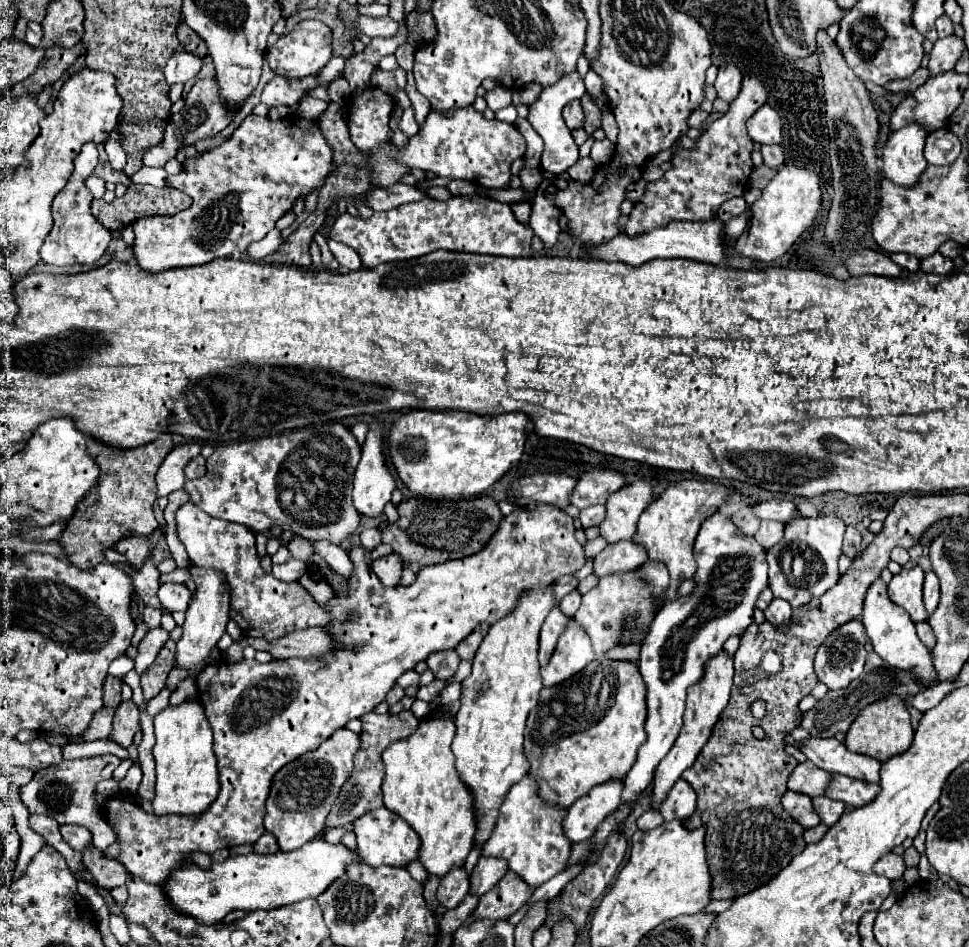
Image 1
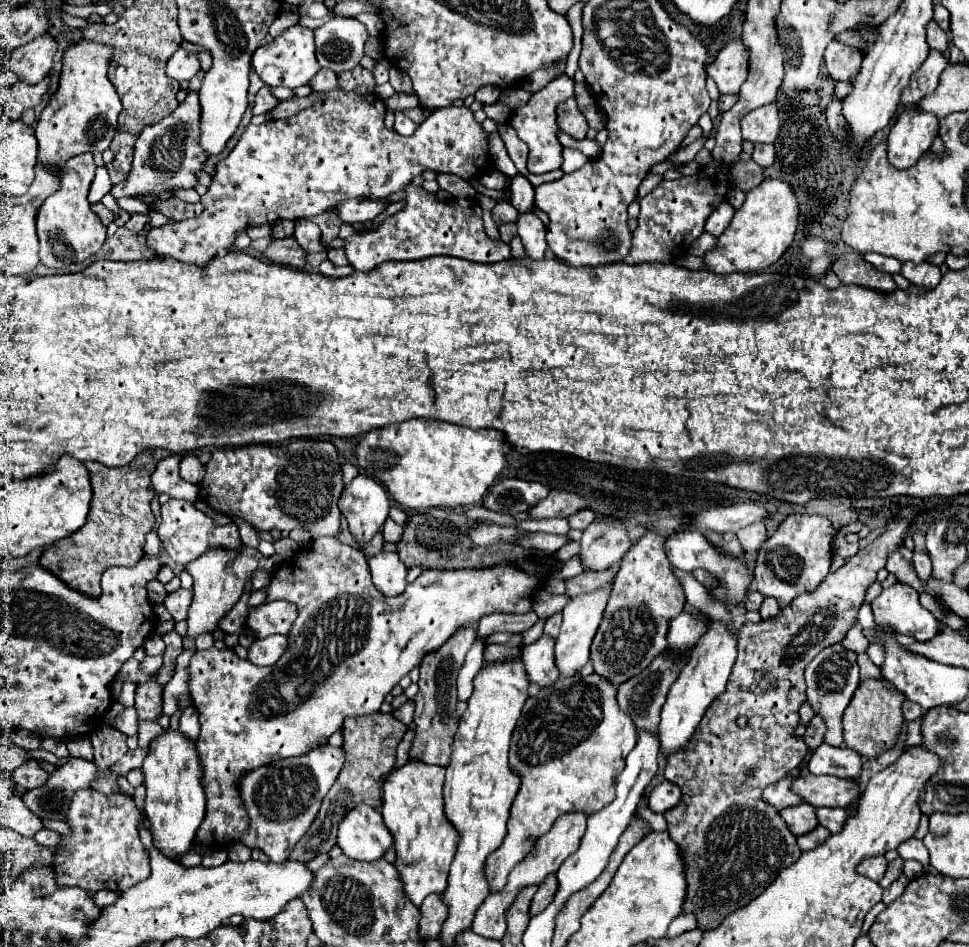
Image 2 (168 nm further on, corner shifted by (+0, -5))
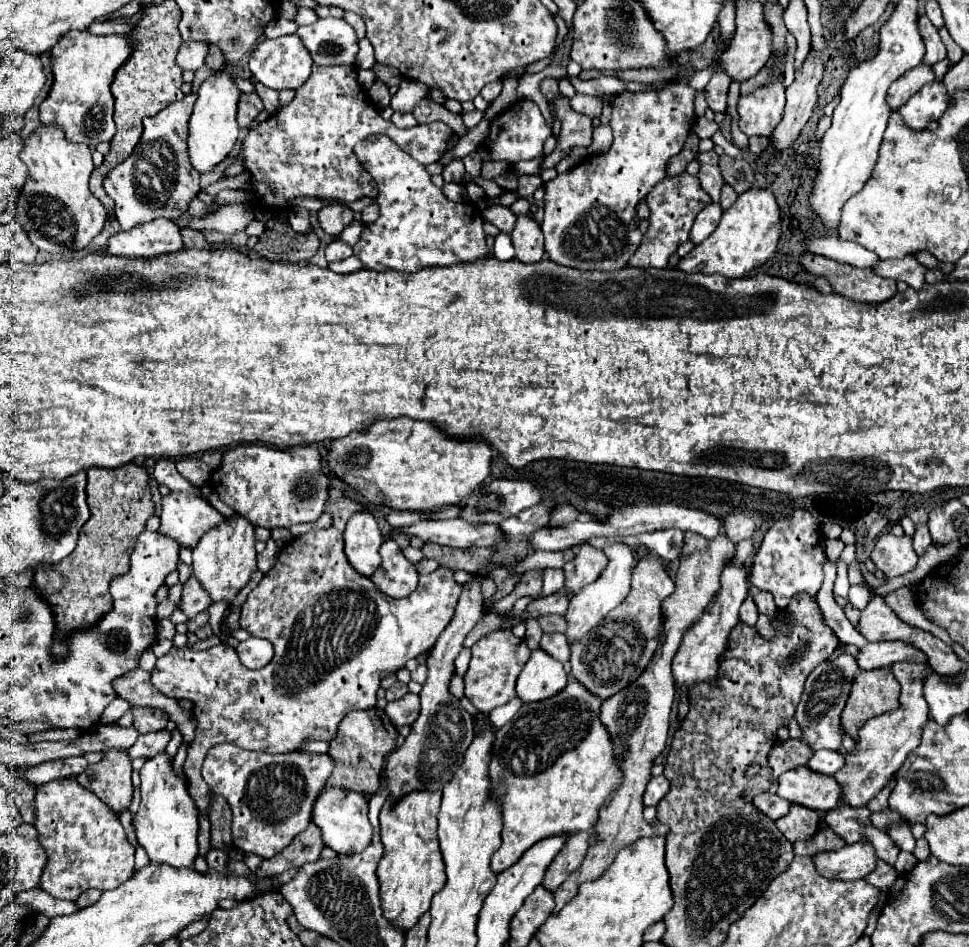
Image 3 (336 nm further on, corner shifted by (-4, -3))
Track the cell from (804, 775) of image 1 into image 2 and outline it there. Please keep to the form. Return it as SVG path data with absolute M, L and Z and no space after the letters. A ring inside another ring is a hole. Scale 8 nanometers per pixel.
M794 775L782 777L778 783L770 785L768 789L764 789L764 795L762 795L762 797L764 797L770 805L774 805L778 811L784 809L784 807L792 807L792 805L802 803L804 799L792 791L794 779L796 779Z

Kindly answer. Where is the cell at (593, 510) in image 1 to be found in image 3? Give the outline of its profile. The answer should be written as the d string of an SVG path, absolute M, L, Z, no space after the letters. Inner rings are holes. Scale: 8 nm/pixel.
M556 503L552 513L550 513L550 527L554 525L562 525L562 523L568 523L568 521L576 521L578 519L578 511L572 507L572 505L562 505L562 503Z

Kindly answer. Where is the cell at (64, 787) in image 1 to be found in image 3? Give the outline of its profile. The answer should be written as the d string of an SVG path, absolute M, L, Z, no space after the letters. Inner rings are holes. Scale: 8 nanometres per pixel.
M166 729L154 733L154 735L140 735L136 739L136 743L128 749L128 755L130 755L130 759L138 759L138 757L152 759L166 749L168 741L170 741L170 731L166 731Z

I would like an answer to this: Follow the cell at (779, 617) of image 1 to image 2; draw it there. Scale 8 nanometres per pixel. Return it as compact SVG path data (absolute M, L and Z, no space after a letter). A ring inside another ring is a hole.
M766 597L766 599L764 599L764 603L762 603L762 609L760 609L762 619L764 619L764 621L768 621L768 619L776 617L778 613L780 613L778 601L774 601L774 597L772 597L772 599L770 599L770 597Z

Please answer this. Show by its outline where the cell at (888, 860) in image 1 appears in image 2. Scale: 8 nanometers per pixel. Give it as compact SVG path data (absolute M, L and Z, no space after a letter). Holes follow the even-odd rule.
M872 857L872 859L862 861L862 865L858 867L858 873L862 873L864 877L870 877L874 881L880 881L884 877L886 869L888 869L886 857Z

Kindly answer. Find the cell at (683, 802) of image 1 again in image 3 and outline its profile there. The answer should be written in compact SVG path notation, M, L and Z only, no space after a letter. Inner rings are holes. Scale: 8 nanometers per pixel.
M658 775L658 777L652 777L648 787L646 787L646 793L644 793L644 807L650 807L650 805L656 805L664 795L666 791L670 791L670 781L664 777L664 775Z

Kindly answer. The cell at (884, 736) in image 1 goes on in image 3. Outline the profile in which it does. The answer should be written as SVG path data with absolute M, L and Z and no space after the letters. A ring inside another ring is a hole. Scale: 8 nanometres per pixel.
M890 667L874 671L858 671L852 683L850 697L842 711L842 729L856 741L858 729L876 715L898 707L900 683Z

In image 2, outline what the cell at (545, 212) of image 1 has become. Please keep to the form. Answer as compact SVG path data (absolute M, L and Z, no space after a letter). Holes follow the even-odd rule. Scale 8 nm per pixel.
M522 213L518 217L518 235L526 247L528 257L544 259L546 251L546 225L538 219L536 213Z

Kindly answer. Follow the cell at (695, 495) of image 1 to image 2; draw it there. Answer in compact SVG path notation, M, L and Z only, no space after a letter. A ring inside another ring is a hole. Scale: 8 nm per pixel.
M648 531L620 561L612 595L592 645L594 671L614 681L614 685L642 673L664 651L670 617L676 617L686 605L682 583L674 575L674 567L664 549L668 537L670 535L660 535L658 531Z

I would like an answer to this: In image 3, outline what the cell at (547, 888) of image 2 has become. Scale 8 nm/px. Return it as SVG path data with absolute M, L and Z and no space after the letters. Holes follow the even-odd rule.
M580 831L578 835L570 835L564 843L564 847L560 849L560 853L554 857L554 861L548 865L546 875L542 885L550 891L556 891L560 887L560 883L574 871L580 867L586 849L588 849L588 837L590 833Z

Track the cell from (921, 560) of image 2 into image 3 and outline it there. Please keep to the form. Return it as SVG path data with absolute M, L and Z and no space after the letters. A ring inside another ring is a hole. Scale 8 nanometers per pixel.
M918 523L916 525L916 533L914 533L914 551L918 553L918 555L922 555L926 549L928 549L928 545L932 543L932 539L930 539L930 531L928 531L928 523Z

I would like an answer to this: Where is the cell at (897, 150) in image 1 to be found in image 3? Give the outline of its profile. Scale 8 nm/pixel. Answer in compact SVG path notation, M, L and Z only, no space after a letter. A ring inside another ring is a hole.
M934 81L924 85L906 105L900 107L900 115L904 117L910 129L926 129L930 121L936 121L948 109L948 91L942 81Z

